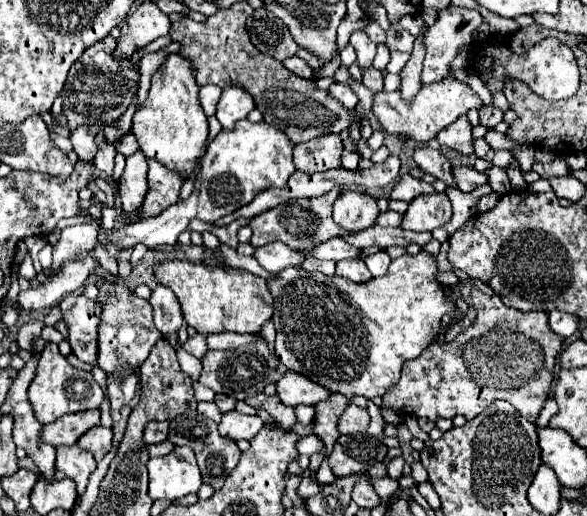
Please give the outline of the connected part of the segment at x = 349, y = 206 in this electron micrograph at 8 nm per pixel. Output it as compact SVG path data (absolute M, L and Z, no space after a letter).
M344 191L334 201L334 221L340 227L362 231L376 223L378 217L378 201L360 191Z

